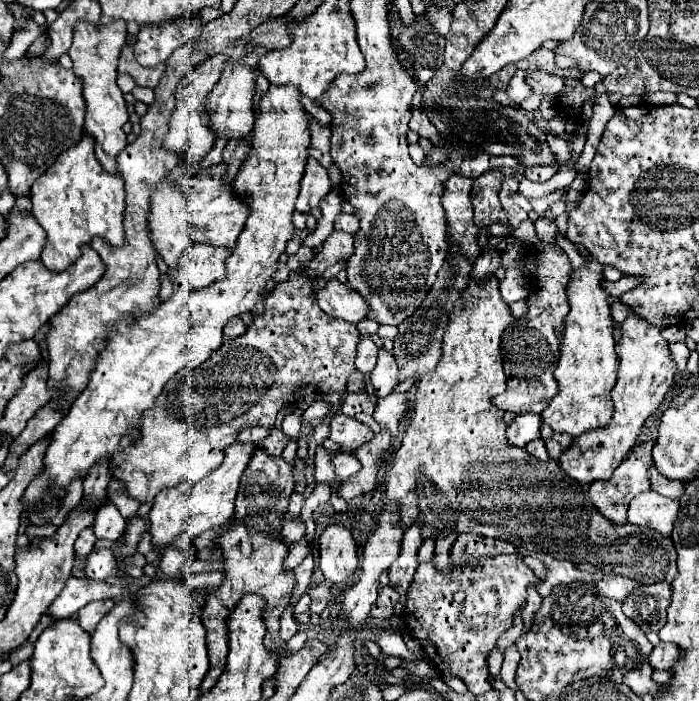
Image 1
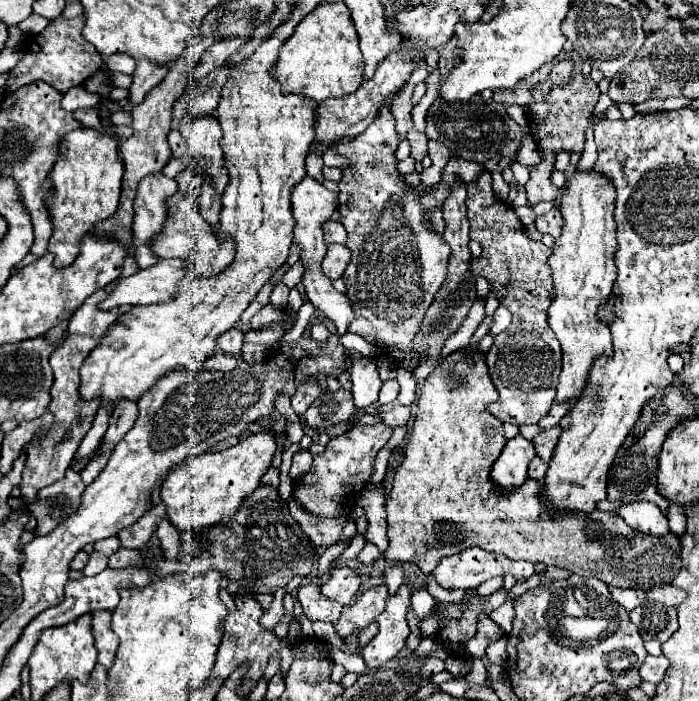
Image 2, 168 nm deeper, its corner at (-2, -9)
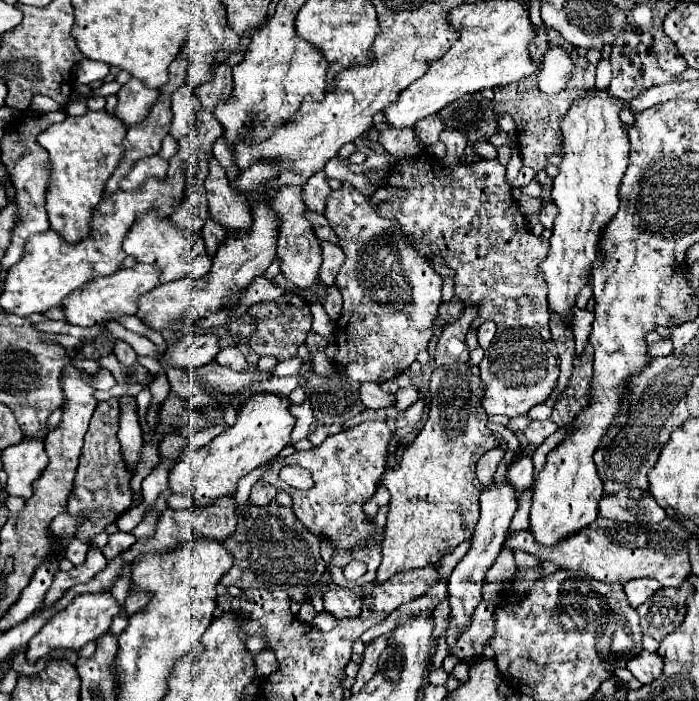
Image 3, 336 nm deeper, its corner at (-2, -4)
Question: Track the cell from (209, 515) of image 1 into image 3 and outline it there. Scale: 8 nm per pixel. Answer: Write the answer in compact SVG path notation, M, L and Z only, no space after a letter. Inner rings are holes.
M254 393L238 409L238 419L232 427L216 435L208 445L184 453L170 471L172 493L192 493L194 505L212 505L222 495L232 495L238 481L252 469L274 459L288 443L296 425L290 413L292 401L278 393Z

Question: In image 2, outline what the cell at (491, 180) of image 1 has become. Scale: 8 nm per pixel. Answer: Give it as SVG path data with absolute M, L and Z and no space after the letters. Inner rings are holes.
M490 172L480 174L480 180L468 186L466 208L470 238L482 246L482 256L472 260L472 272L474 276L486 276L498 300L512 310L512 324L494 338L486 354L492 382L500 394L500 398L488 406L488 412L516 426L538 424L554 404L562 368L560 344L548 326L548 306L552 300L552 270L548 270L548 258L552 250L522 232L524 226L514 210L496 198Z

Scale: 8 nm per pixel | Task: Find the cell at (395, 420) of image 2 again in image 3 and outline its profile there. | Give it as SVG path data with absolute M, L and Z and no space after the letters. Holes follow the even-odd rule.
M408 387L408 389L398 389L396 391L396 409L398 411L406 411L410 405L414 405L416 403L416 399L418 399L418 393L420 393L420 389L418 387Z

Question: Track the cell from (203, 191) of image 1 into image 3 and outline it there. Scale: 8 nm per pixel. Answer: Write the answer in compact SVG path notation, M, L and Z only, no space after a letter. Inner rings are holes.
M148 211L126 235L122 249L126 255L134 257L136 263L150 263L160 269L160 283L170 283L176 279L192 277L200 279L210 271L212 259L206 253L204 241L196 241L196 235L186 235L184 231L176 229L168 219L160 221L154 211Z

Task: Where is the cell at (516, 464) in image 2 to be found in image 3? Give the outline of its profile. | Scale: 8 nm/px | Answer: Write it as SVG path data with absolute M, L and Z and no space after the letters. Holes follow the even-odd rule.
M506 481L504 485L494 485L490 483L490 487L486 491L480 493L480 519L474 531L474 539L470 545L470 551L466 553L466 557L456 565L456 569L452 571L450 579L448 579L448 601L450 601L450 627L446 631L446 643L448 643L448 655L452 653L452 647L458 643L458 631L466 625L470 625L472 621L472 613L476 609L476 605L482 601L482 583L486 577L486 571L494 565L506 533L508 533L508 525L510 519L516 513L516 497L514 497L514 489L512 485Z

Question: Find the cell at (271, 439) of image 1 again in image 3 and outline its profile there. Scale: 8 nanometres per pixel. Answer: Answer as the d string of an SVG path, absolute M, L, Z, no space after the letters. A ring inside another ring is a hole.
M258 481L254 487L252 487L252 493L250 493L250 503L256 505L256 507L266 507L274 497L276 497L278 489L274 485L266 485L266 481Z

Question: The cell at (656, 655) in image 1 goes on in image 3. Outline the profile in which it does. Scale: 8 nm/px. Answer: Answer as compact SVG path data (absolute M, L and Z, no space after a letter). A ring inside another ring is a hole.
M640 651L636 657L628 661L628 671L640 681L640 683L652 683L654 679L660 677L662 673L662 659L658 653L650 651Z

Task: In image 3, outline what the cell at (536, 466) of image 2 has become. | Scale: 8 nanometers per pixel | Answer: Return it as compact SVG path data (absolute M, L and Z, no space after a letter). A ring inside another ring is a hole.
M522 457L520 461L516 461L510 467L510 471L508 471L508 479L510 479L512 487L516 489L516 499L520 499L520 495L534 481L534 463L532 463L532 457Z

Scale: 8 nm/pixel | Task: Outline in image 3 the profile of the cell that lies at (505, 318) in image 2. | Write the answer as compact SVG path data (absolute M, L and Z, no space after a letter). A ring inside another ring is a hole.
M492 321L482 323L480 329L478 329L478 345L480 345L482 349L488 349L488 345L490 345L490 341L492 341L494 333L496 333L496 325L494 325Z

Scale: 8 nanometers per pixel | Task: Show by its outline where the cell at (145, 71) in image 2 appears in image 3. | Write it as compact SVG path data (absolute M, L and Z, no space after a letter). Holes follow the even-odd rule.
M130 79L118 91L118 105L114 115L122 119L128 127L138 125L138 121L142 121L150 111L150 107L154 105L156 97L158 97L158 89L146 89L140 81Z

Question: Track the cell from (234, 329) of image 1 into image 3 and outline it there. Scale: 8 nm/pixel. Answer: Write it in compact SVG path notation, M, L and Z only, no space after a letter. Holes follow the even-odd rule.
M224 347L220 349L220 353L216 355L216 361L224 367L230 367L232 371L244 371L246 369L246 359L242 355L242 351L238 347Z

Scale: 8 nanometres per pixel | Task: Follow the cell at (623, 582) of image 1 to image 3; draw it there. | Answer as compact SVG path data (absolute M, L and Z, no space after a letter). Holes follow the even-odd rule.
M634 579L634 581L628 581L624 585L624 591L626 591L626 597L628 601L638 607L642 605L648 597L652 597L662 585L656 581L656 579Z

